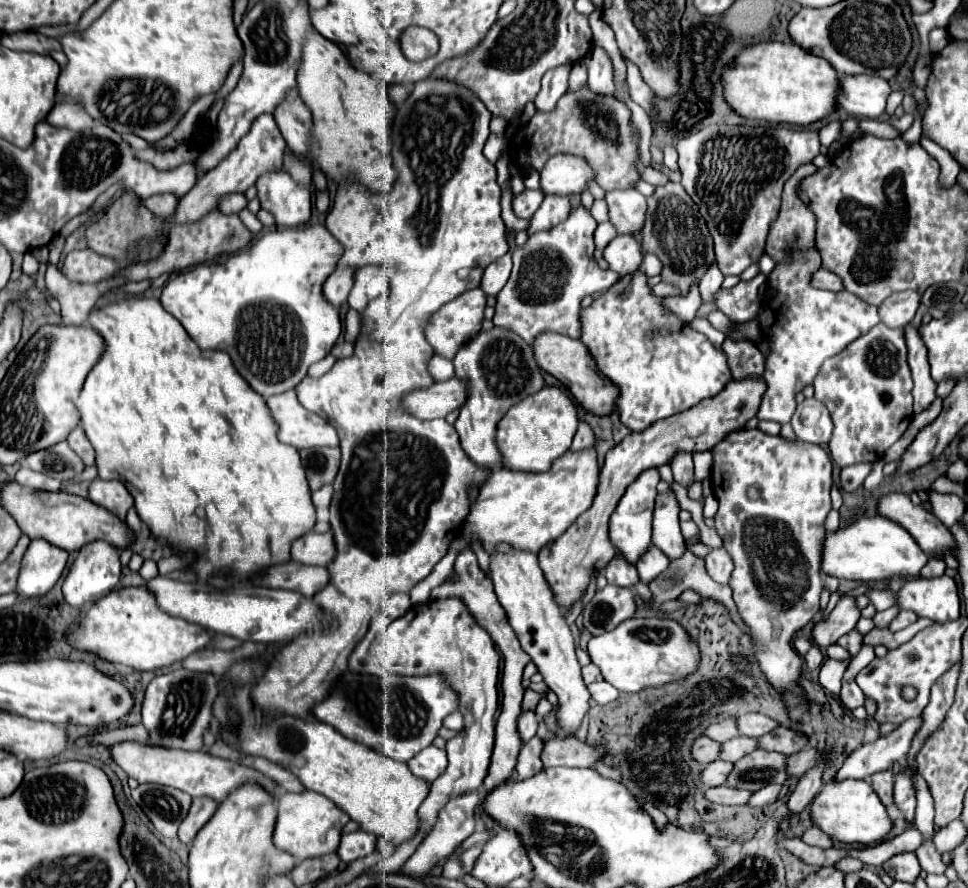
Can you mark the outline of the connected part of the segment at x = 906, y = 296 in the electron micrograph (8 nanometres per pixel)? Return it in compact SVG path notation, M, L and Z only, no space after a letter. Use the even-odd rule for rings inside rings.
M917 291L891 293L879 305L881 323L885 323L887 327L905 327L907 323L913 321L919 301L921 301L921 293L917 293Z

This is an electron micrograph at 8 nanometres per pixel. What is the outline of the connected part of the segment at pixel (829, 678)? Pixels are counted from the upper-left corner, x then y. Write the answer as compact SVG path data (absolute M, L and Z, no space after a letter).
M827 657L827 659L823 661L823 667L821 667L821 671L819 671L819 683L823 685L823 689L825 689L827 693L839 695L839 691L841 691L841 681L843 681L843 675L845 675L849 663L851 663L851 659L839 661L839 659L831 659L831 657Z

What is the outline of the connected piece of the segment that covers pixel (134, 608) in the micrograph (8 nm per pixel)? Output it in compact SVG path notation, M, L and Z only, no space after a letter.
M127 587L105 595L93 605L83 621L73 629L73 645L95 653L115 665L127 665L139 671L169 667L187 659L191 653L213 645L213 633L181 617L161 611L155 595L147 587Z

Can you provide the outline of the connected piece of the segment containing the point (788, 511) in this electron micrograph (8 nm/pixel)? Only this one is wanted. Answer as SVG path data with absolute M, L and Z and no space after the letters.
M737 429L719 441L711 453L711 485L719 501L715 529L735 563L729 581L733 589L733 601L741 619L751 629L761 671L765 677L769 677L769 683L775 689L781 689L781 693L789 697L791 719L799 721L805 715L805 703L799 701L801 693L797 693L797 677L803 659L793 649L793 637L819 613L819 595L823 591L821 555L825 541L825 517L831 511L829 489L833 483L833 463L829 453L817 445L785 441L783 437L773 437L759 429Z

